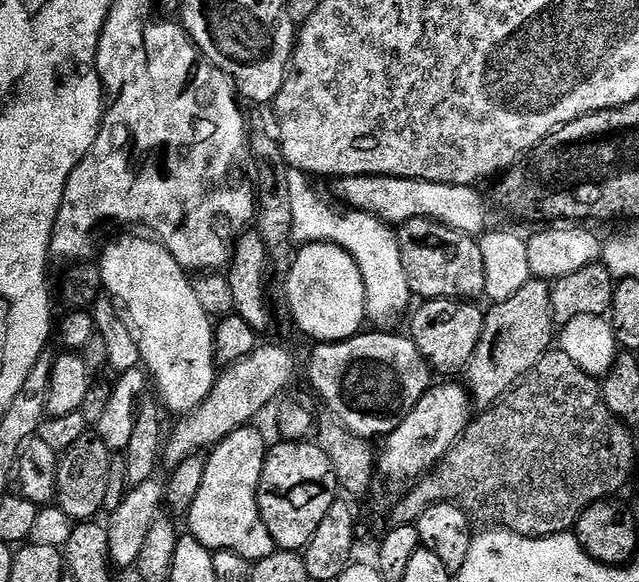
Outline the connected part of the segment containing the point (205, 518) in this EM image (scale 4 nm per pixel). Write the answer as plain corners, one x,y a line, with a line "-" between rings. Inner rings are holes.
245,427
231,433
226,440
211,450
207,458
206,475
198,487
198,499
188,509
187,532
213,551
225,549
236,553
239,560
253,563
277,552
276,541
270,535
258,507
260,476
264,470
266,444
256,427

